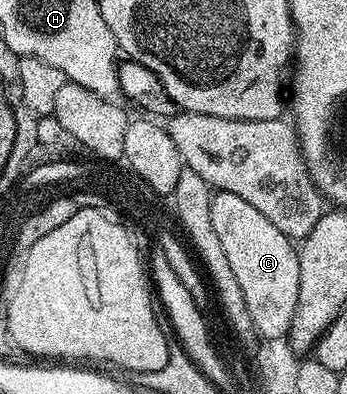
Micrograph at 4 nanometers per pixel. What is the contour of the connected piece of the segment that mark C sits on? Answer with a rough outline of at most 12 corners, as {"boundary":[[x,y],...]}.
{"boundary":[[236,193],[212,226],[263,340],[289,336],[295,244]]}

